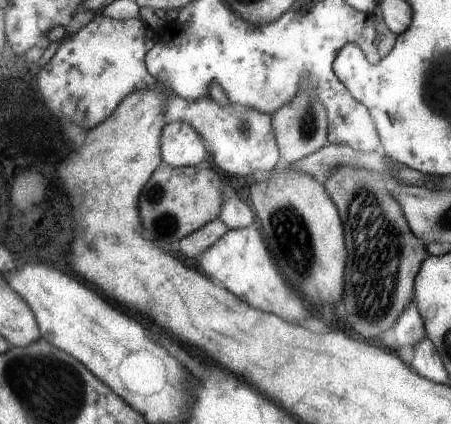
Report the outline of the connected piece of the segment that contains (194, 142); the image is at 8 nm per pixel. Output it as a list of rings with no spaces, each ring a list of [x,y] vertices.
[[[182,120],[167,124],[161,139],[162,164],[172,167],[196,167],[208,154],[205,139],[190,124]]]

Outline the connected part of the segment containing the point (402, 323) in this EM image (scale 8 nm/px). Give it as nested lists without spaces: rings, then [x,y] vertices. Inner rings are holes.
[[[414,296],[390,328],[387,339],[397,350],[405,350],[410,355],[413,346],[423,337],[426,337],[425,325]]]

